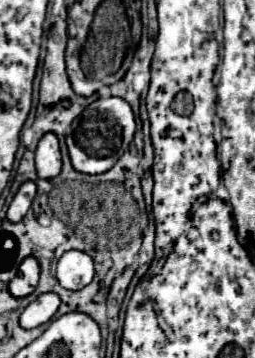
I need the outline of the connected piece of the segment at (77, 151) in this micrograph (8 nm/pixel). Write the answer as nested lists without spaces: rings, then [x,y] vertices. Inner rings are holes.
[[[106,97],[90,103],[84,113],[72,121],[72,133],[66,137],[72,167],[80,173],[98,175],[110,171],[128,149],[136,131],[132,107],[122,97]]]

